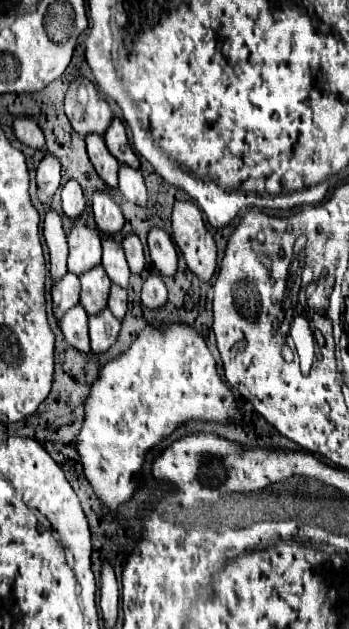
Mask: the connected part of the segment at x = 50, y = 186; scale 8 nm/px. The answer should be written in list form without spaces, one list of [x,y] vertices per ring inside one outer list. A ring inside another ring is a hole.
[[[46,154],[36,170],[36,182],[38,182],[38,198],[40,202],[48,202],[52,194],[60,186],[60,162],[56,156]]]

